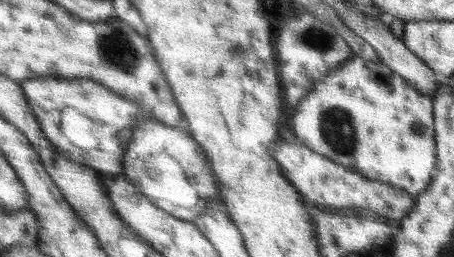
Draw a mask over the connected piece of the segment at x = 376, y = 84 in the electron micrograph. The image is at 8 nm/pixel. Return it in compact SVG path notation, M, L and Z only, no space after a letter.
M353 54L314 84L310 93L299 101L291 123L294 135L306 147L357 170L366 179L399 187L414 198L430 185L436 175L433 99L414 89L382 62L366 61Z

